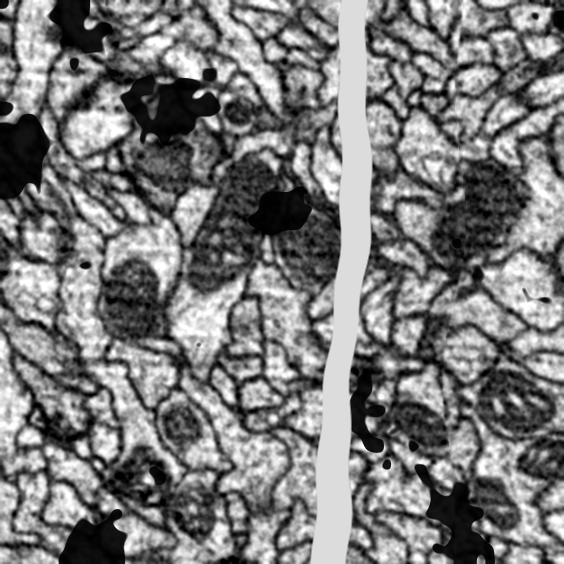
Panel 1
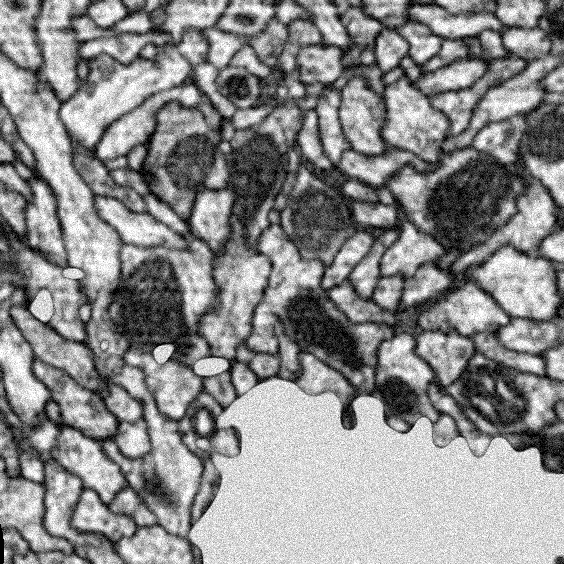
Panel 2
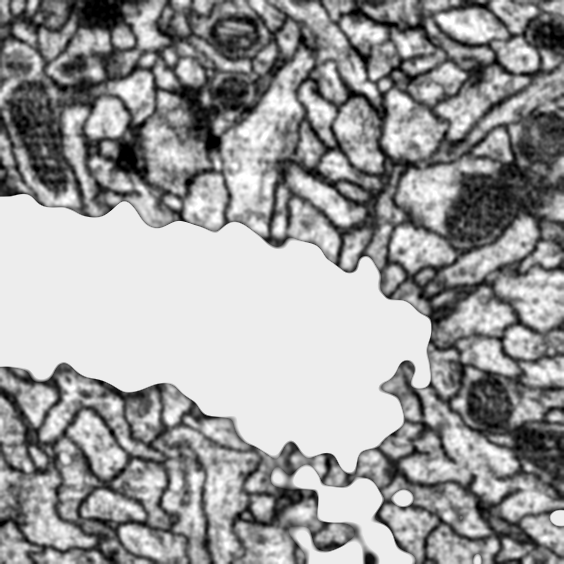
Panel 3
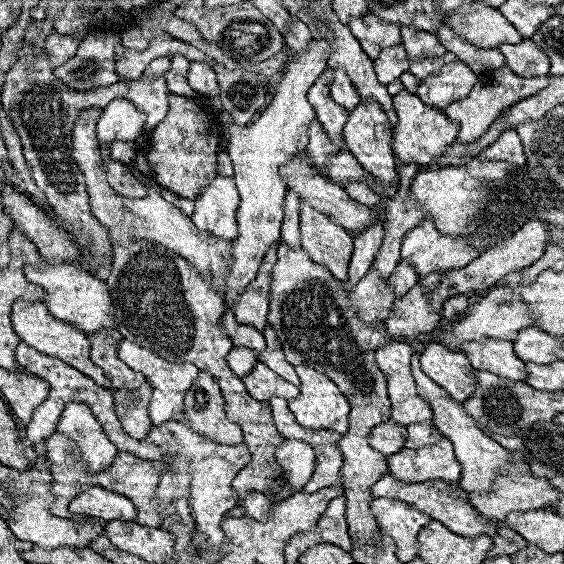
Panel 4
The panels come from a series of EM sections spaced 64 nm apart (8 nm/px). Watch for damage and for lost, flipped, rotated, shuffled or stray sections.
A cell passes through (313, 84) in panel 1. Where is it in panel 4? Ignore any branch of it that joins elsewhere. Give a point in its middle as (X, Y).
(341, 90)

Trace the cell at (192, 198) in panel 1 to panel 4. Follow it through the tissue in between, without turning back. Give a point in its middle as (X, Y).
(217, 208)

